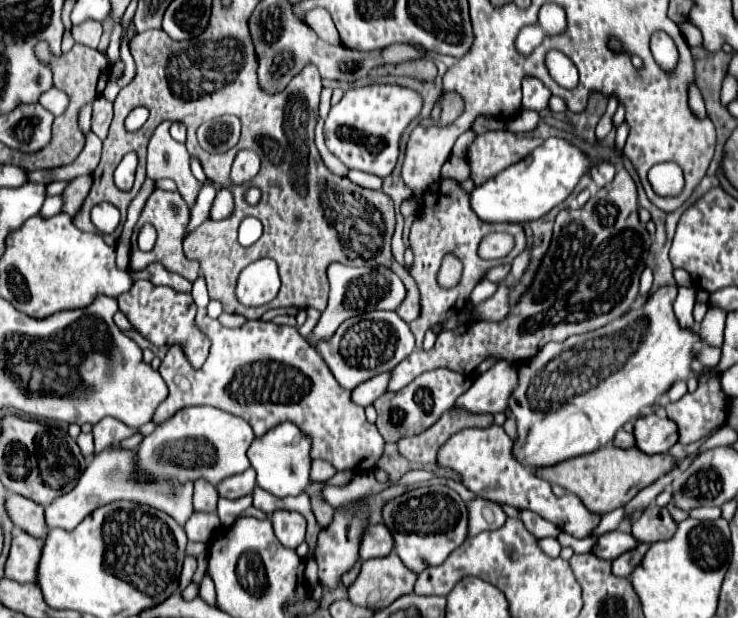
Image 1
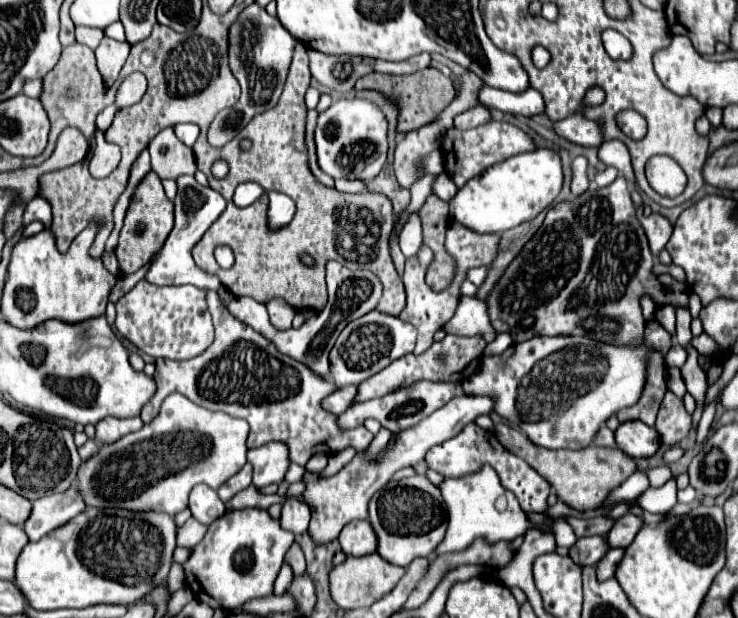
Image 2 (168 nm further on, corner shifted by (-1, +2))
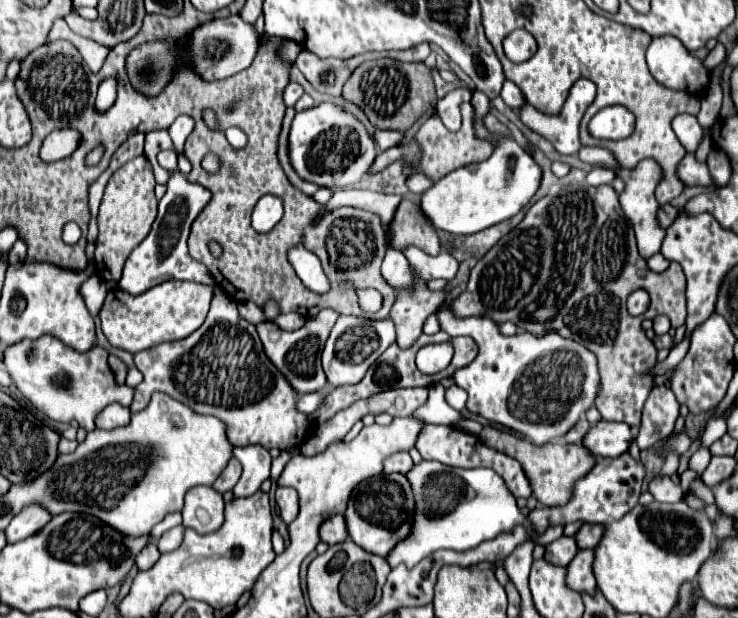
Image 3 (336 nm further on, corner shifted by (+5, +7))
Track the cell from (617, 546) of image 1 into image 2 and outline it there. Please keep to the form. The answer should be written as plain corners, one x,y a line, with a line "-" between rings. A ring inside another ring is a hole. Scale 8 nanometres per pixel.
591,536
591,538
579,538
577,544
571,548
571,558
579,566
595,566
605,552
609,550
605,536

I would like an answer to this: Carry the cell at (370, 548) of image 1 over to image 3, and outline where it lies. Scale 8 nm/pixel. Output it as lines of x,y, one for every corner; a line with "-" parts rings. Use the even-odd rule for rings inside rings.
331,515
331,519
323,521
323,527
319,527
319,537
327,545
335,545
347,539
347,527
343,521
343,515

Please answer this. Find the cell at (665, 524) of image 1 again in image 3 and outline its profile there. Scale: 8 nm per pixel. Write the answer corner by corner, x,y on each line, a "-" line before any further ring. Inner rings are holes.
583,525
575,533
575,543
579,549
593,549
603,537
603,527
601,525

